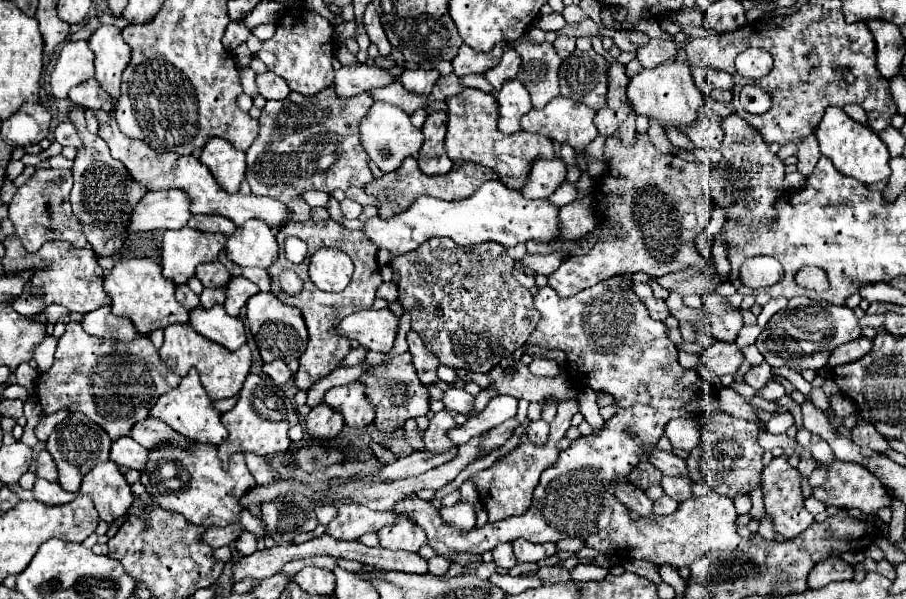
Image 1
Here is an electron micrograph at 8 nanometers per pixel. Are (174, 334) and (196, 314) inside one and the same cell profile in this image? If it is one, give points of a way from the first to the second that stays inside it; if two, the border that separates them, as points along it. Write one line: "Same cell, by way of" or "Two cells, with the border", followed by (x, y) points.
Two cells, with the border (188, 324), (203, 337), (225, 346), (226, 350), (236, 351), (246, 344)

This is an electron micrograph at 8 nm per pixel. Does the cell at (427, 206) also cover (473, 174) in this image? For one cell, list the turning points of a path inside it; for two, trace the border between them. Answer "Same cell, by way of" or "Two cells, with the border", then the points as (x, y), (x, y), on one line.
Two cells, with the border (378, 216), (386, 220), (391, 219), (391, 217), (409, 209), (423, 195), (450, 202), (468, 199), (487, 181), (498, 180)

